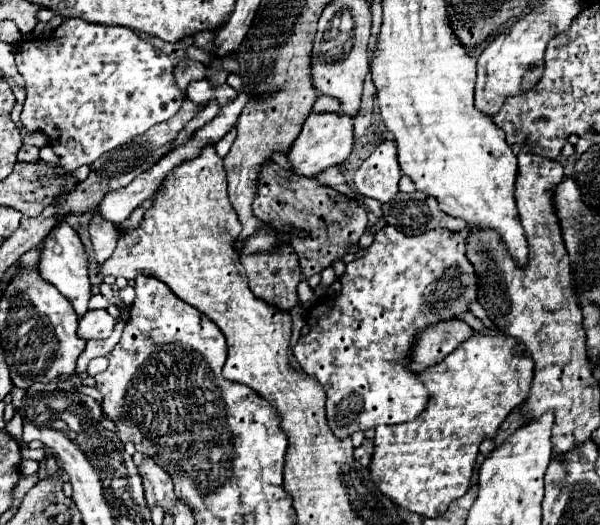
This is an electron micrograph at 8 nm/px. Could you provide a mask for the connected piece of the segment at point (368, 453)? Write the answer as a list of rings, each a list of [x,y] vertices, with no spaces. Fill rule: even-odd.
[[[365,440],[365,442],[355,450],[355,458],[367,468],[369,462],[371,462],[371,456],[373,456],[373,440]]]

